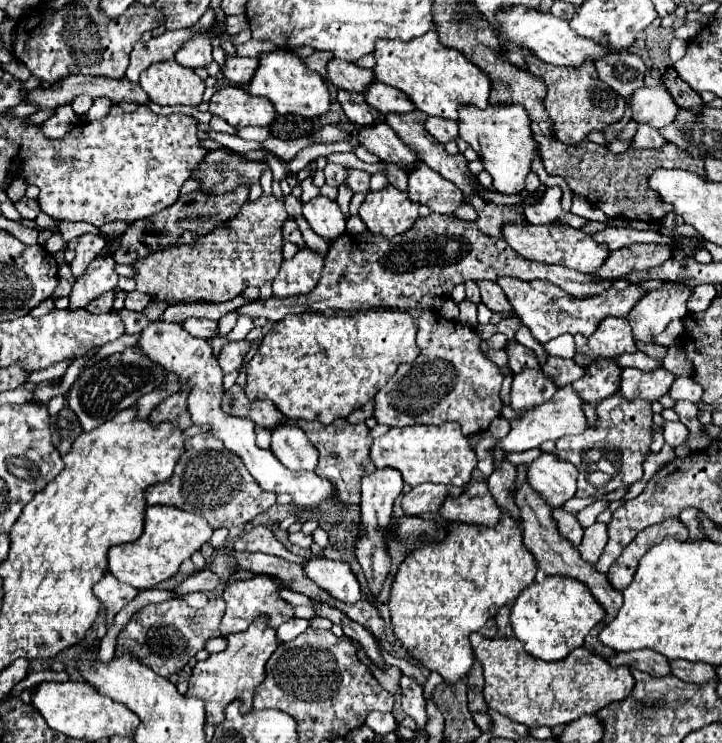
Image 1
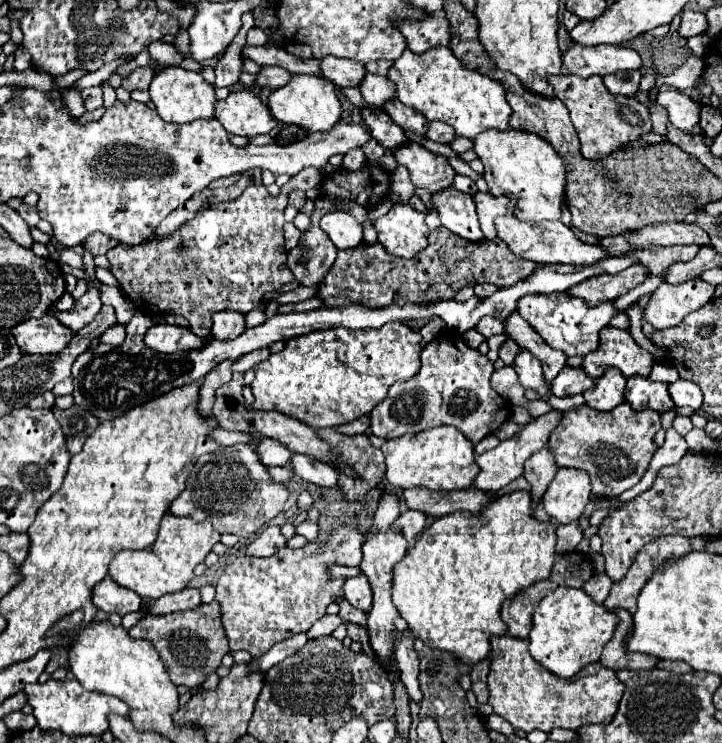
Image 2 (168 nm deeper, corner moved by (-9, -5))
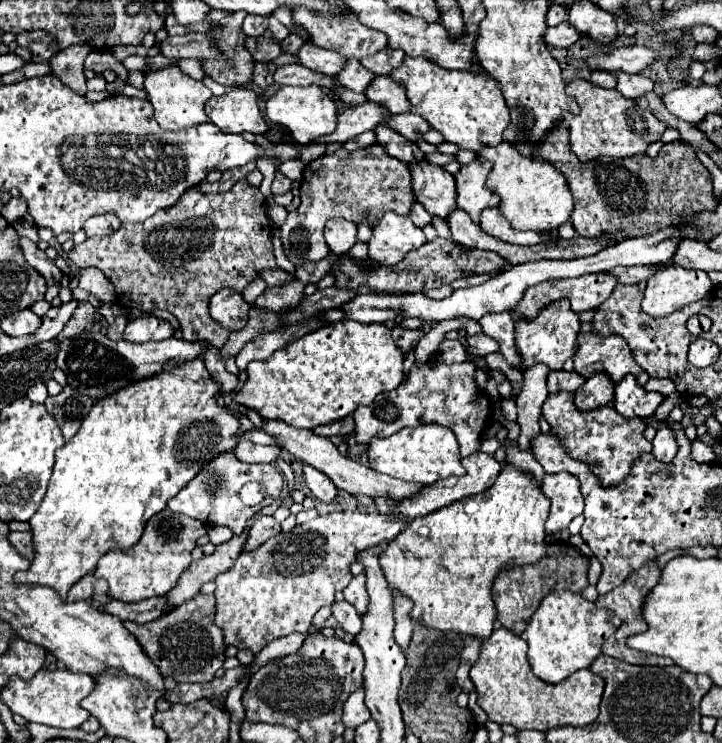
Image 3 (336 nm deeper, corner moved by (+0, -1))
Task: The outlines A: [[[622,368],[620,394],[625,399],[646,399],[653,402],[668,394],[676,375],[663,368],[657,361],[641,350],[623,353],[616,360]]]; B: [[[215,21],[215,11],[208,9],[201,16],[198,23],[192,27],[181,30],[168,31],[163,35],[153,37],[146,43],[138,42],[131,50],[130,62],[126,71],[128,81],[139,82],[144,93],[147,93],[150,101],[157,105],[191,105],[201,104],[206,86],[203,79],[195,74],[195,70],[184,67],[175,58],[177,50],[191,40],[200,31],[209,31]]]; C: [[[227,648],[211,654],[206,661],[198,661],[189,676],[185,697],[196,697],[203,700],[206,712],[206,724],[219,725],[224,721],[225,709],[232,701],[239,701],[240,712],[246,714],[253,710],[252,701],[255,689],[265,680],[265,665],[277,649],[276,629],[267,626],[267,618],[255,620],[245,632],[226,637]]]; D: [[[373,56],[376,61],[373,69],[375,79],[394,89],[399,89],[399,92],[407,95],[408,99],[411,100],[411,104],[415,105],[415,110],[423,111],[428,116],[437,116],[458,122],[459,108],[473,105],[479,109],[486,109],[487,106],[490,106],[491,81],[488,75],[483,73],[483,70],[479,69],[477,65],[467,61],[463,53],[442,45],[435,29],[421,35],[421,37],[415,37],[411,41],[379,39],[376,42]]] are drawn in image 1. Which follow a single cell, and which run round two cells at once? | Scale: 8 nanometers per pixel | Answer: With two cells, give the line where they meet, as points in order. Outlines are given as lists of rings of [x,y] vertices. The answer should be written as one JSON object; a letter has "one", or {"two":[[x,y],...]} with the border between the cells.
{"A":{"two":[[622,368],[632,366],[645,371],[652,371],[659,367],[662,368]]},"B":{"two":[[173,60],[153,62],[139,75],[138,81]]},"C":"one","D":"one"}

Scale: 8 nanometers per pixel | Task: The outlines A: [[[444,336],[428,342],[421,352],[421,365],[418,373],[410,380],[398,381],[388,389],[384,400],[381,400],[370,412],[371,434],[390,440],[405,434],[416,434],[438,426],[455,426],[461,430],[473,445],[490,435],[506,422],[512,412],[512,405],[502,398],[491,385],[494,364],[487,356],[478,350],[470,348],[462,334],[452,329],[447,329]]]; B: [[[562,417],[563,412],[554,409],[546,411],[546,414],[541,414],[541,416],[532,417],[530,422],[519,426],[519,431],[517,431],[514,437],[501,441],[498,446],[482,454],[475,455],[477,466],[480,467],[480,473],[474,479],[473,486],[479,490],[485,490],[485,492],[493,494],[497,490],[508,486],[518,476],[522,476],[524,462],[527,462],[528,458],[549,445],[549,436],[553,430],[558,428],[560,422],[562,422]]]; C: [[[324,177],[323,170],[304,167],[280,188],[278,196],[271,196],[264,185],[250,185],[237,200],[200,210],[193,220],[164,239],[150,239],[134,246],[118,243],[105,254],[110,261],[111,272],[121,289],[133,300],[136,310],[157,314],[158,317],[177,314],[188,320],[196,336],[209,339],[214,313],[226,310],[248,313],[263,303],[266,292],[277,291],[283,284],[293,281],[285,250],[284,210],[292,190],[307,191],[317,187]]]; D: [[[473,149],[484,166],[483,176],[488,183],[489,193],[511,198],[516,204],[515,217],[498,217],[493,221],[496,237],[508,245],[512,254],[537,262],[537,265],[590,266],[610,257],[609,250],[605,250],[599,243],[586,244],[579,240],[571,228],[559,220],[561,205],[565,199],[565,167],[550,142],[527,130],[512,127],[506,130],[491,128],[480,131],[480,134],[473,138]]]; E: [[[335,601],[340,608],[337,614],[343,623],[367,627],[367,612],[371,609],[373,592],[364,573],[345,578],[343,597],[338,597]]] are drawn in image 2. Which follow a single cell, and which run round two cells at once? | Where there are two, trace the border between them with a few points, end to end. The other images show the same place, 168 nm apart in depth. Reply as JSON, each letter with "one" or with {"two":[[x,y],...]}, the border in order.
{"A":"one","B":"one","C":"one","D":{"two":[[514,217],[526,221],[558,220]]},"E":{"two":[[343,596],[355,607],[366,612]]}}

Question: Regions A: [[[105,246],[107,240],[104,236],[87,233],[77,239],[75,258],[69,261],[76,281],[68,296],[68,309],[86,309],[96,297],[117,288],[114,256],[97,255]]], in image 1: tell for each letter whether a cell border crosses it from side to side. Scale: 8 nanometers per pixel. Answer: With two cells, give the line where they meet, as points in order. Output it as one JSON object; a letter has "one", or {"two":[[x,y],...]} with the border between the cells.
{"A":{"two":[[98,257],[86,267],[76,278]]}}

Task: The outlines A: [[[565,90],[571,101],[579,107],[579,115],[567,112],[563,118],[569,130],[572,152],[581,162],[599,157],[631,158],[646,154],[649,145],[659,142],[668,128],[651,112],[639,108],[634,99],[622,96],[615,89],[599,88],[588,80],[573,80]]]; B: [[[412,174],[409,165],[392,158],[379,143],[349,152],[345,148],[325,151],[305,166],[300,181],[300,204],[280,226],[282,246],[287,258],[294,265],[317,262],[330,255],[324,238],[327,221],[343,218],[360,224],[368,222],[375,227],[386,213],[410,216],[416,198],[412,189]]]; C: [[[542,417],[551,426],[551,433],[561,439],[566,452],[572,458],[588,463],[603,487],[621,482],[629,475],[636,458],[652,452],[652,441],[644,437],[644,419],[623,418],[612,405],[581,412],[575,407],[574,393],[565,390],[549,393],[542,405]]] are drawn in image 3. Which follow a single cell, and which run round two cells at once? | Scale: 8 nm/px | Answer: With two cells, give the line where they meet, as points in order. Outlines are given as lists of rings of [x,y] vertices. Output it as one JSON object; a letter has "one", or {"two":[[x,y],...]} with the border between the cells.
{"A":"one","B":"one","C":"one"}

